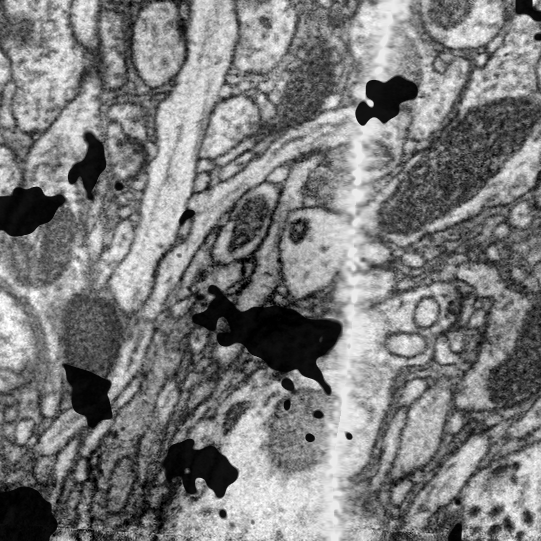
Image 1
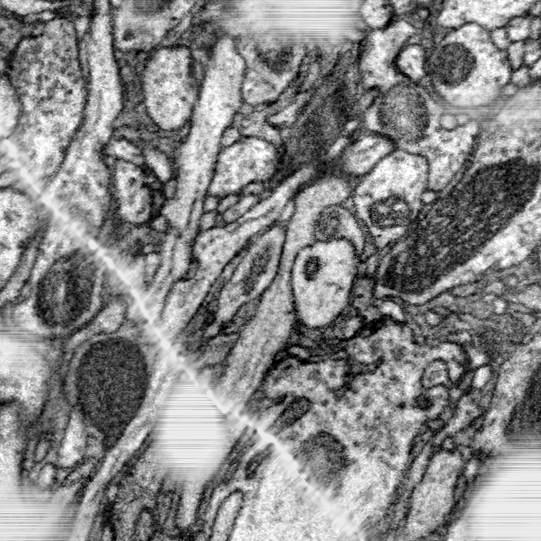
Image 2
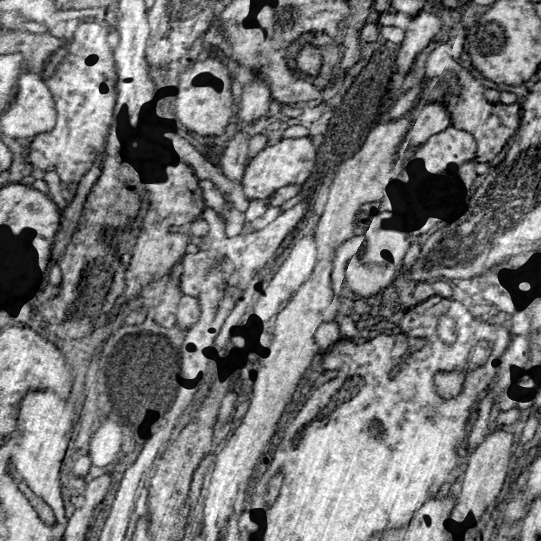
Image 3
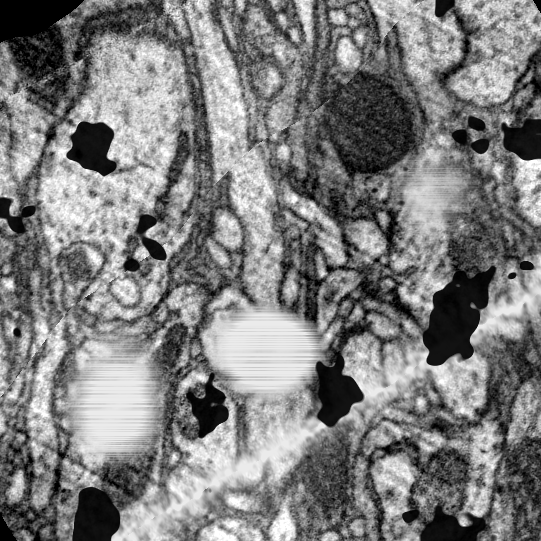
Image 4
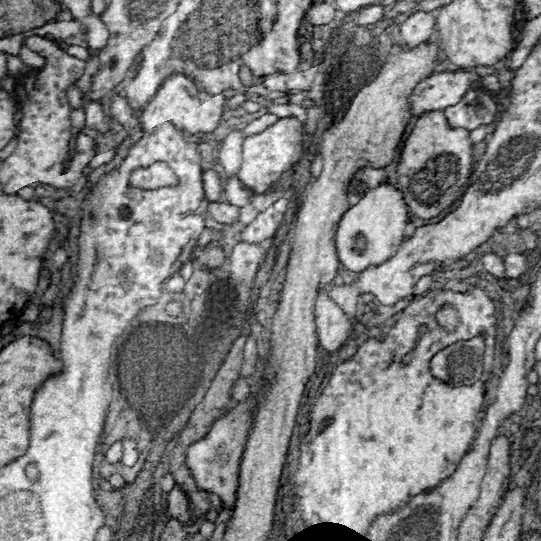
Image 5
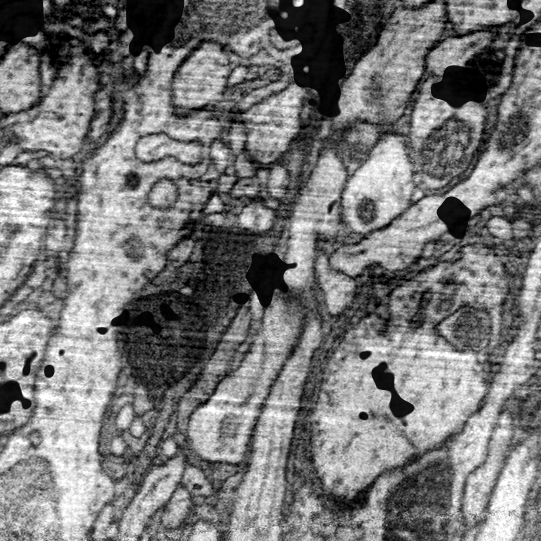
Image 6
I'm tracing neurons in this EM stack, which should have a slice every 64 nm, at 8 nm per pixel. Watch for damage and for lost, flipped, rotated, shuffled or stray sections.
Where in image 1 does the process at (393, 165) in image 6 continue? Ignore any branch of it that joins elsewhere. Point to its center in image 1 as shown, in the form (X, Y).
(313, 243)

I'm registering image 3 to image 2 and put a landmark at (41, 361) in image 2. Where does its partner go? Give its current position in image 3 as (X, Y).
(73, 356)

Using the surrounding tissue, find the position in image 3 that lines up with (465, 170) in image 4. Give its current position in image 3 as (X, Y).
(82, 286)

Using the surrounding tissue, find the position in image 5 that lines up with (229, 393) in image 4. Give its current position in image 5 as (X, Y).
(396, 180)

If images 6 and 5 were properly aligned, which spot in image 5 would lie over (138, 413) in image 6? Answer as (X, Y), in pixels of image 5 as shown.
(131, 444)

